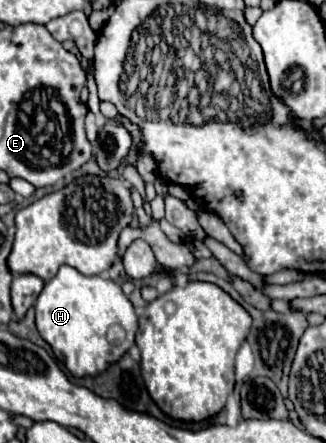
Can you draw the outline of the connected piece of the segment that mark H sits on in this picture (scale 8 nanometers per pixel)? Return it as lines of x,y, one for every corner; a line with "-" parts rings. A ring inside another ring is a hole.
62,266
58,274
44,284
34,308
40,336
52,346
56,358
60,358
74,376
104,372
128,352
138,330
134,306
116,282
104,280
102,276
84,276
72,266
-
114,328
120,328
124,334
110,340

